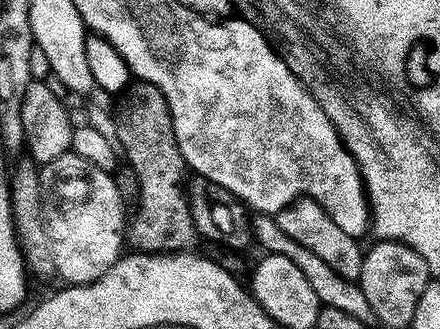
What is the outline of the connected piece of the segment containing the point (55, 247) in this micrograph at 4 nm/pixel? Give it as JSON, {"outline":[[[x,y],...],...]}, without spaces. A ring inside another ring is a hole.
{"outline":[[[70,151],[40,168],[43,222],[48,229],[49,247],[52,248],[52,259],[60,282],[84,285],[95,281],[114,261],[119,260],[123,241],[125,245],[125,217],[123,221],[123,197],[115,186],[115,179],[112,174],[101,171],[101,167],[93,167],[89,159],[81,159],[81,155]]]}

